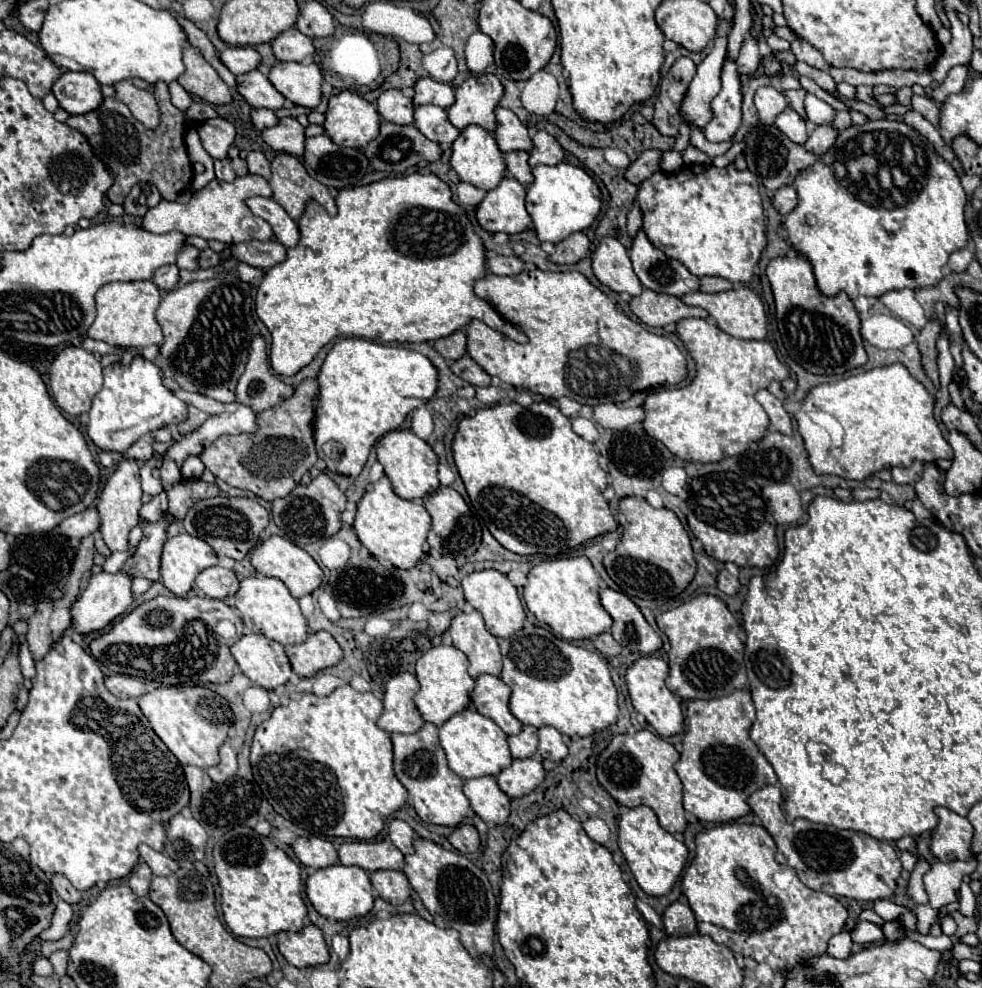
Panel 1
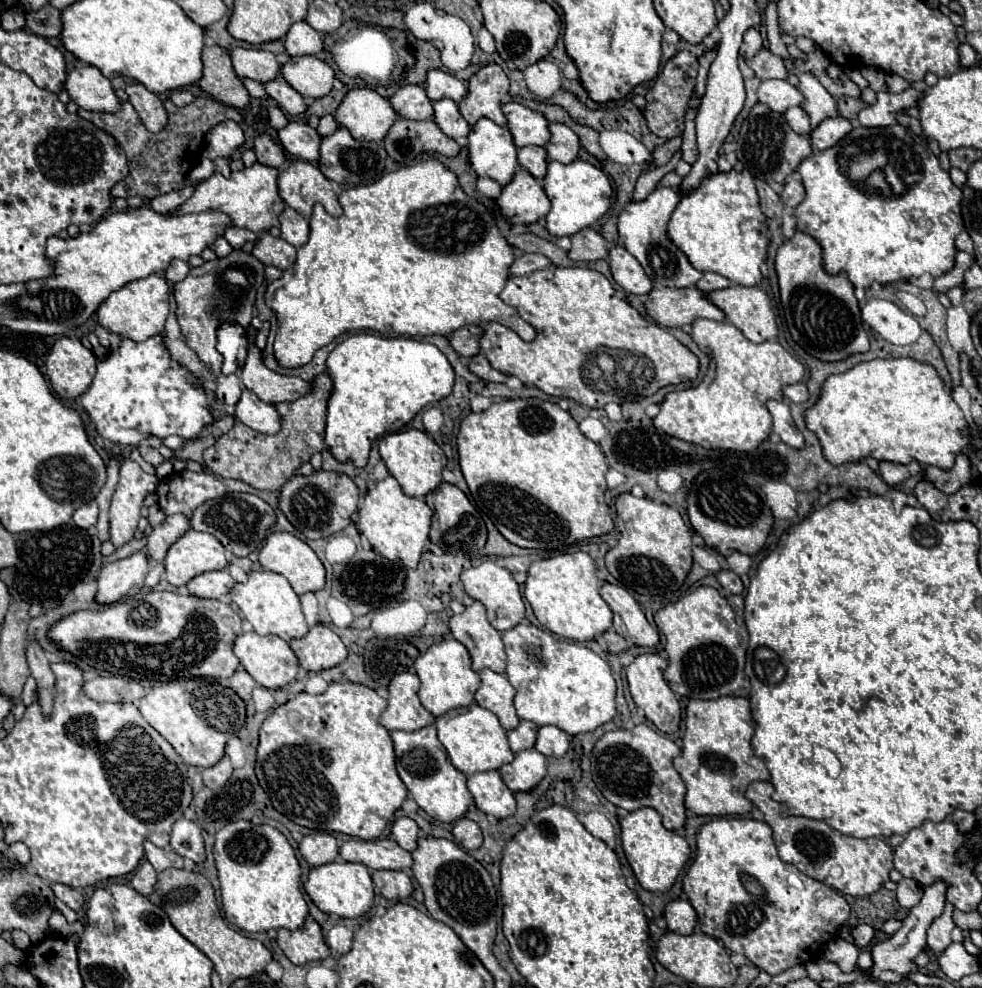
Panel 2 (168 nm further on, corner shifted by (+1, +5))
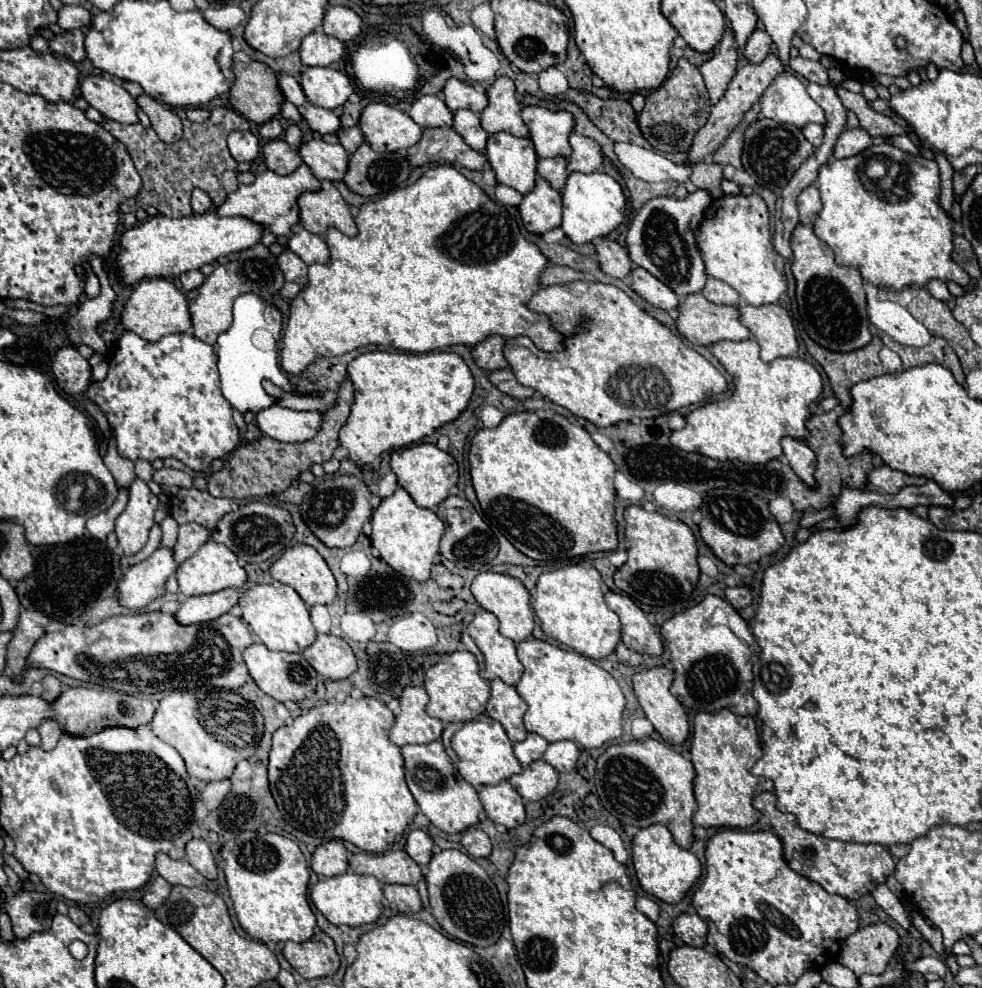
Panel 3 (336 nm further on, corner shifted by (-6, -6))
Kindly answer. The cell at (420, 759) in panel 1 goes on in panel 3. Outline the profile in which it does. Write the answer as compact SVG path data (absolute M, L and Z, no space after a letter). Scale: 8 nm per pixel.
M439 740L429 742L429 744L403 746L401 752L405 758L407 786L413 794L413 798L417 800L419 810L431 820L431 824L435 824L439 830L443 830L447 834L457 834L479 822L479 814L483 810L479 796L477 796L475 788L457 774L451 758L447 756L447 752Z

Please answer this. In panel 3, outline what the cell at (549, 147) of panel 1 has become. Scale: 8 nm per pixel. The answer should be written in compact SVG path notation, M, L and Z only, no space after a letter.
M571 134L569 136L569 144L571 144L571 156L567 158L567 168L569 172L595 172L601 168L603 164L603 154L601 148L595 140L585 138L581 134Z

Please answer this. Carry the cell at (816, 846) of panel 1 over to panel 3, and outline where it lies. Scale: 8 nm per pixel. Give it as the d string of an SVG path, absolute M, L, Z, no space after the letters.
M761 792L753 798L753 806L763 812L775 834L783 842L783 852L787 864L801 876L821 884L829 894L839 894L849 900L859 900L871 894L879 884L885 884L889 876L895 874L895 860L891 852L881 844L853 844L843 840L829 840L825 836L817 836L807 832L795 824L795 816L783 814L775 808L777 796L773 792Z

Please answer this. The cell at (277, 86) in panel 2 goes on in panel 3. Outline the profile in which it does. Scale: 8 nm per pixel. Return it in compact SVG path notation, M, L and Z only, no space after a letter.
M309 100L303 106L299 106L299 114L307 122L307 126L319 134L335 134L341 126L337 112L319 108L319 106L311 104Z

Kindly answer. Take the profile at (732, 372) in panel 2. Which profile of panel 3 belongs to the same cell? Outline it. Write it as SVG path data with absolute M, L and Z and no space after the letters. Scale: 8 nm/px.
M721 340L709 346L711 354L733 376L733 392L715 402L707 402L685 416L685 428L671 432L671 444L683 452L697 452L715 460L741 460L747 464L767 464L783 454L781 438L807 438L805 422L809 420L809 404L813 404L823 388L819 372L809 362L787 356L773 362L759 358L755 340Z

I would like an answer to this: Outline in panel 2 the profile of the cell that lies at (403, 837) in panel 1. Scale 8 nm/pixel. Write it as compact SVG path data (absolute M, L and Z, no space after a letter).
M398 817L394 821L394 827L392 827L392 835L396 839L396 843L406 849L406 851L414 851L418 847L418 833L420 833L420 827L416 825L414 819L410 817Z

